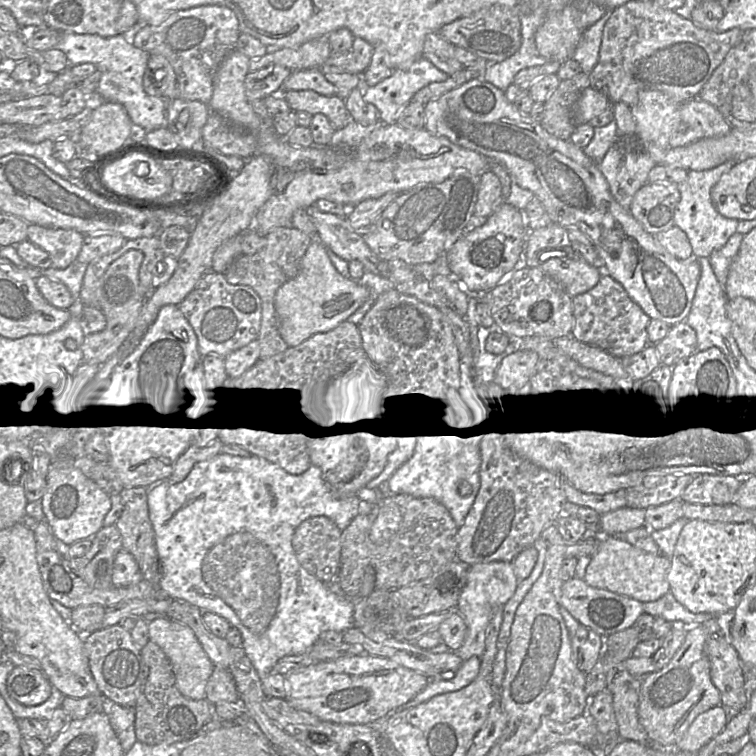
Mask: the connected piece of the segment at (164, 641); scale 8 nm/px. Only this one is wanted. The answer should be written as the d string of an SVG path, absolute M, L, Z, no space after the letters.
M157 618L149 624L149 639L157 644L168 657L175 675L177 688L181 694L193 700L206 698L206 685L214 665L193 630L181 622L169 618Z

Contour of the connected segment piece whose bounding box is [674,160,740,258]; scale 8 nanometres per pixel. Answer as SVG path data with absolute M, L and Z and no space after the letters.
M729 160L708 170L688 171L685 181L677 185L680 200L674 211L674 226L686 234L692 247L692 255L696 258L709 258L736 232L739 221L726 218L716 210L711 200L711 189L737 162L740 161Z

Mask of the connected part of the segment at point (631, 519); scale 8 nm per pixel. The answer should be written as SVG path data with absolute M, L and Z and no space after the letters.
M623 507L601 515L599 520L601 536L615 536L646 526L645 510Z

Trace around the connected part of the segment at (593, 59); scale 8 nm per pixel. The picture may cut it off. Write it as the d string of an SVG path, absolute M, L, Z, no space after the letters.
M605 9L605 14L584 31L581 41L571 57L579 63L582 72L587 75L590 74L598 61L602 31L609 17L610 9Z

